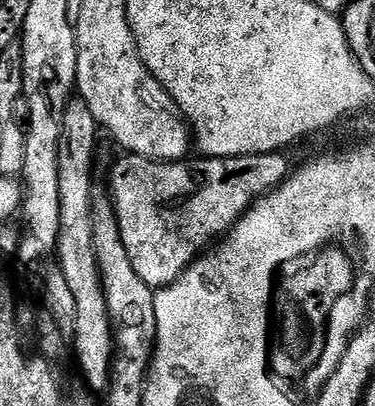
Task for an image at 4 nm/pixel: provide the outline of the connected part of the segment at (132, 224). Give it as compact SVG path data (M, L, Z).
M270 152L269 154L261 154L260 156L230 156L229 158L221 158L220 156L212 156L210 158L188 158L186 160L172 160L170 162L160 162L150 160L144 156L133 156L130 154L120 155L120 160L111 168L111 192L109 191L109 199L111 207L115 209L115 217L119 223L121 230L121 242L125 244L125 254L129 256L129 262L133 264L133 270L137 274L137 278L141 278L141 282L145 282L156 290L169 286L179 275L193 263L204 255L220 238L227 235L231 231L232 226L251 209L256 200L261 196L267 196L273 189L278 188L293 171L293 163L283 152Z

